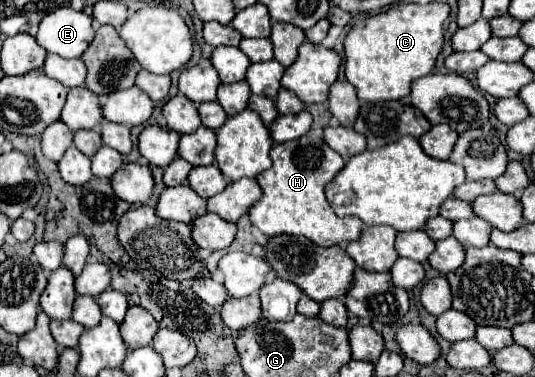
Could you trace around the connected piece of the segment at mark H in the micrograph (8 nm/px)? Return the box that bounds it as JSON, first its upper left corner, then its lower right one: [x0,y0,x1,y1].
[249,136,361,246]

